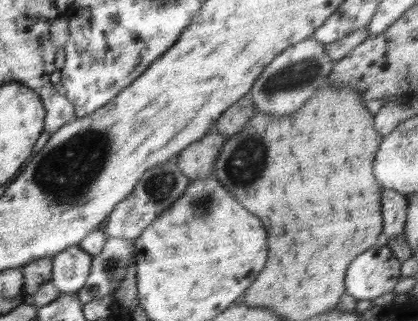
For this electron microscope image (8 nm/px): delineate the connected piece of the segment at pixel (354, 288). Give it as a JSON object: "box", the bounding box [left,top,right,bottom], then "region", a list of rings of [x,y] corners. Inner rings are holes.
{"box":[346,245,401,300],"region":[[[374,245],[350,263],[346,293],[356,300],[374,300],[392,291],[400,279],[401,261],[387,245]]]}

